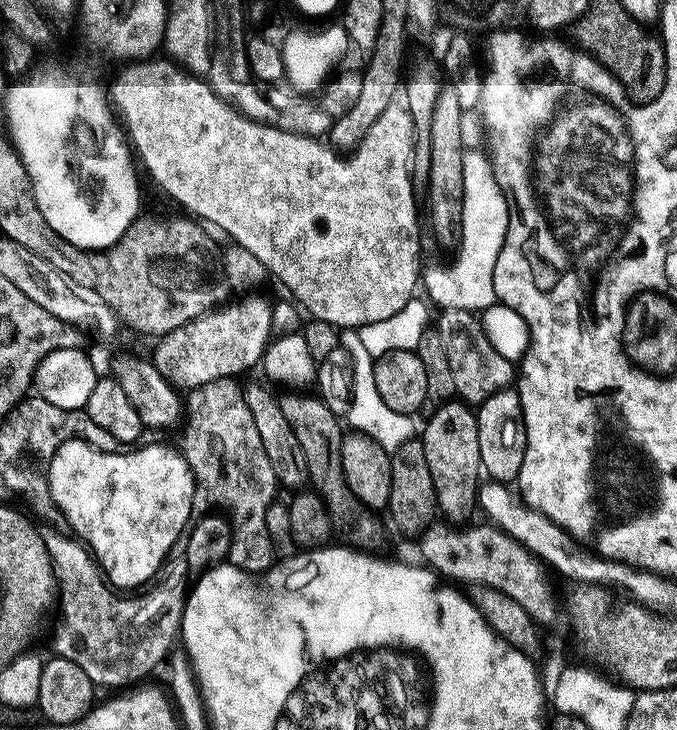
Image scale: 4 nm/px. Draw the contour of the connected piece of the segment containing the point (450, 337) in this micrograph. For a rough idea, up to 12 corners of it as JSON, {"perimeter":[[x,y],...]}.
{"perimeter":[[446,308],[434,324],[455,395],[479,406],[513,383],[473,313]]}

